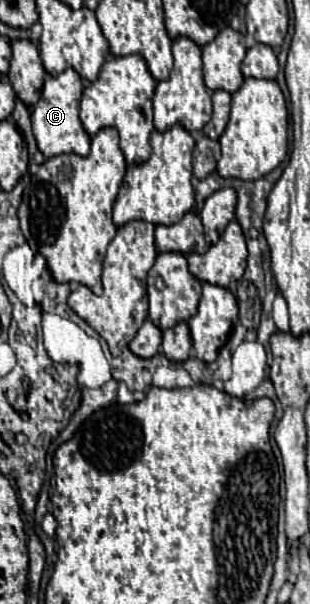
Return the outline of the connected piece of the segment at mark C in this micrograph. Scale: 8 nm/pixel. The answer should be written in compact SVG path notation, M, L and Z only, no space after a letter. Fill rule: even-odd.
M67 68L65 72L57 74L57 76L45 78L43 94L31 112L33 134L35 134L37 146L45 158L53 158L53 156L61 156L61 154L79 154L79 156L89 154L91 138L83 130L81 120L79 120L81 92L83 92L83 82L73 68Z

